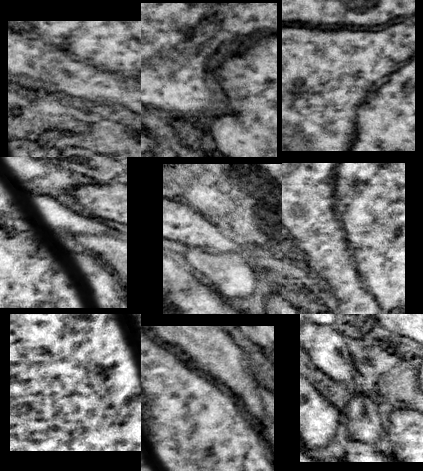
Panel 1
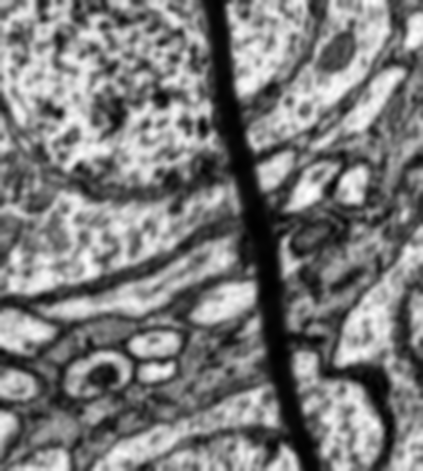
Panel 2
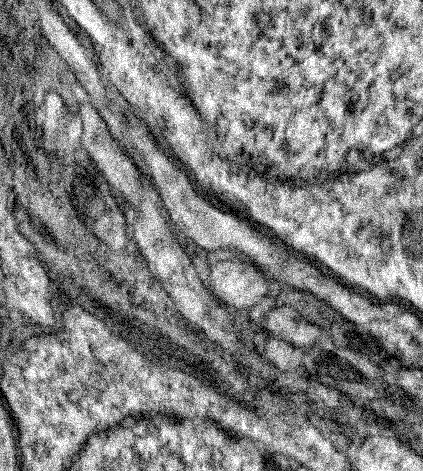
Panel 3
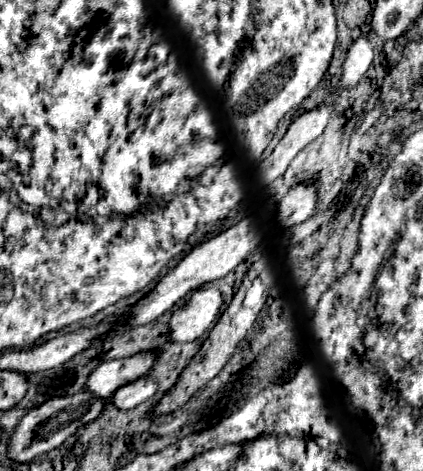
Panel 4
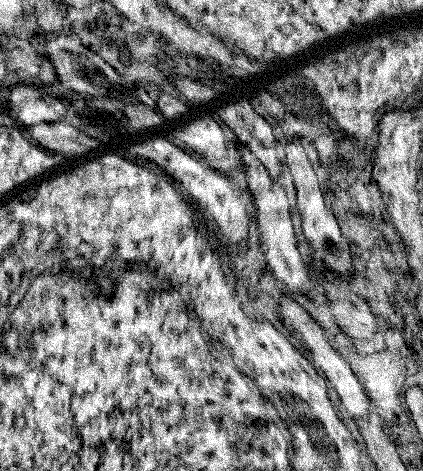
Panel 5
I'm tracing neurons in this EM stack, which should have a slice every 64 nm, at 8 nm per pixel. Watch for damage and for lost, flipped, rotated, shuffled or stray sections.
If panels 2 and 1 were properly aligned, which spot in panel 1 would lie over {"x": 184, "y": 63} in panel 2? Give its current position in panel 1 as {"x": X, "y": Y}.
{"x": 57, "y": 367}

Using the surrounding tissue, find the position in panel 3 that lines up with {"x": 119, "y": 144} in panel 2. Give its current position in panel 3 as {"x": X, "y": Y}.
{"x": 343, "y": 134}

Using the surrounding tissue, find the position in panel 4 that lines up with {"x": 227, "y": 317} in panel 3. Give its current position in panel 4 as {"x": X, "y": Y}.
{"x": 215, "y": 332}

